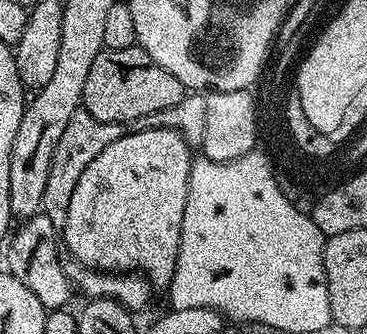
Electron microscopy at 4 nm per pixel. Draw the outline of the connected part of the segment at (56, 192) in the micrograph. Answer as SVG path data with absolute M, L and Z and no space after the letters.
M79 108L69 119L69 127L61 134L61 139L57 139L57 151L53 151L53 163L49 167L49 179L45 183L45 195L43 196L42 212L49 215L49 219L56 227L61 227L65 223L65 215L69 211L69 199L73 195L73 187L77 187L77 179L81 179L81 171L101 155L109 143L113 143L125 132L123 125L114 125L93 119L89 111Z

